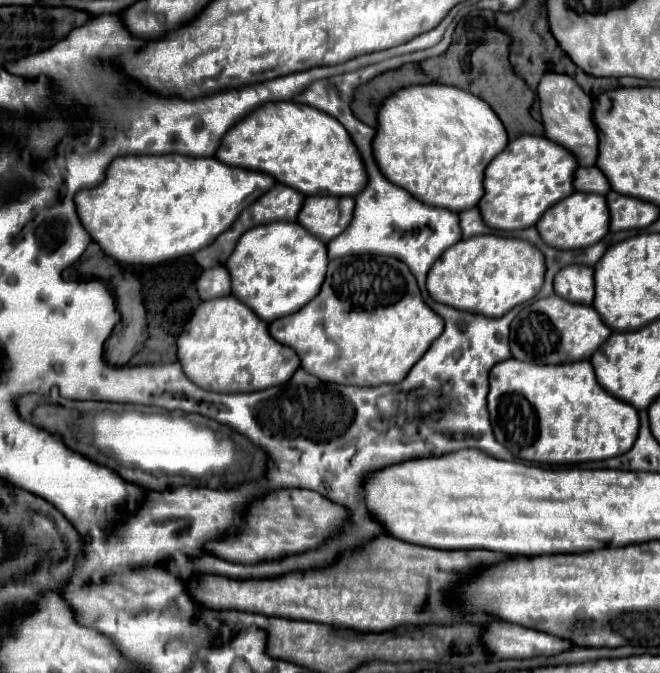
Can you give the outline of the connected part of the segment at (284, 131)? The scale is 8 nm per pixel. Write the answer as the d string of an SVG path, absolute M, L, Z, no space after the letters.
M295 101L265 103L249 113L217 149L217 159L231 167L245 167L273 175L307 197L312 195L359 195L367 187L367 171L357 145L347 129L331 115Z

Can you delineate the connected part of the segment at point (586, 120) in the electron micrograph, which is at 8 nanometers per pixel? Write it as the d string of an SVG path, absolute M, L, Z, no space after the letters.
M545 73L537 87L539 103L541 103L541 117L545 127L545 137L563 145L565 149L573 151L577 155L577 161L581 167L591 167L597 163L597 127L593 123L593 101L589 95L583 93L583 89L573 81L573 77L565 73Z

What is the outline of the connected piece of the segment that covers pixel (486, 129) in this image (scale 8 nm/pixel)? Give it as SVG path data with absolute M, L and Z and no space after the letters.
M415 85L399 89L381 105L379 127L373 139L373 155L377 157L377 165L385 177L389 177L395 185L407 189L427 205L461 213L479 205L485 195L485 167L507 147L507 143L509 139L503 121L481 97L449 85Z

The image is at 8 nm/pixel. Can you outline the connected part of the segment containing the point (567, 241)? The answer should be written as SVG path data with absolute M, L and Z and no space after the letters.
M575 191L569 199L553 205L537 223L539 235L557 249L583 249L599 243L609 233L609 207L603 195L585 195Z

